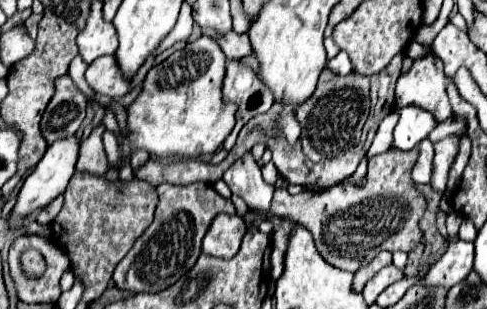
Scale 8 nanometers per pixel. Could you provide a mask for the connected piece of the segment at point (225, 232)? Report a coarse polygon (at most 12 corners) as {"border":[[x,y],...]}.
{"border":[[241,215],[213,219],[203,253],[231,259],[247,225]]}

